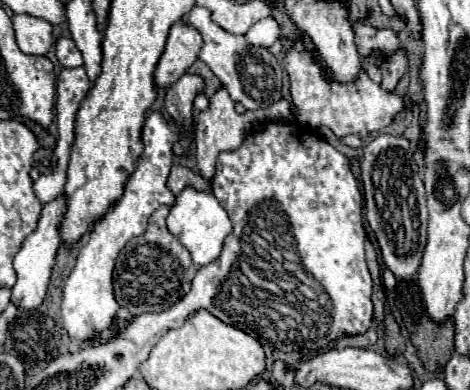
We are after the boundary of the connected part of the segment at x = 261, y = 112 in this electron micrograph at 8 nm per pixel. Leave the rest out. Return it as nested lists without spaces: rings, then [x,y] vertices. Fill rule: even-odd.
[[[222,87],[216,91],[216,95],[210,99],[210,107],[196,117],[196,163],[200,169],[200,175],[204,179],[212,179],[216,173],[216,159],[222,151],[236,151],[243,143],[245,137],[251,132],[252,121],[282,121],[287,123],[296,122],[295,117],[290,112],[290,103],[282,99],[273,103],[270,107],[247,111],[244,114],[236,113],[234,101],[230,99],[228,91]],[[222,127],[222,129],[220,129]]]

